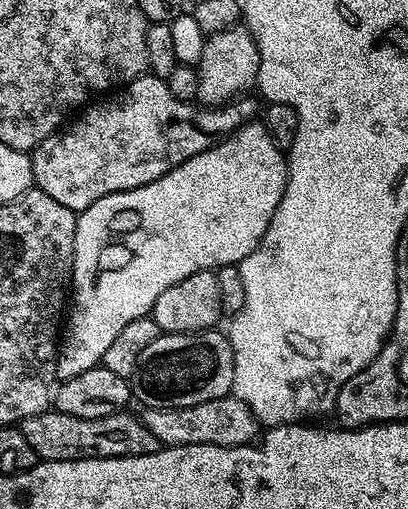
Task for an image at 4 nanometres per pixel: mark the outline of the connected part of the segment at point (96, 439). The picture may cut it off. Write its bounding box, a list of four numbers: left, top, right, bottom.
[17,408,161,462]

